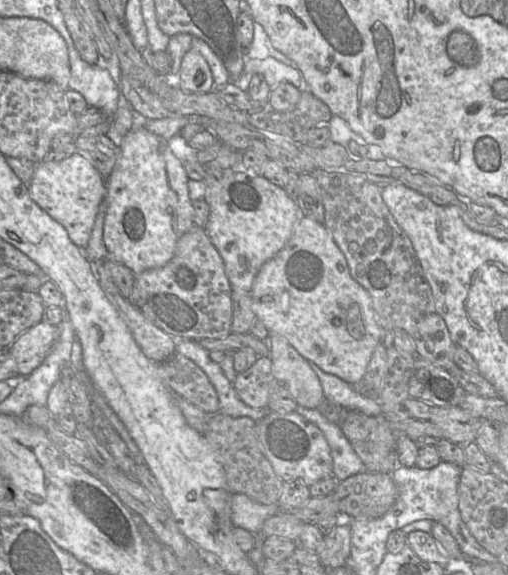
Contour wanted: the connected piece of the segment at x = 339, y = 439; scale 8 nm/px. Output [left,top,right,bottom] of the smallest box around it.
[296,405,367,482]

